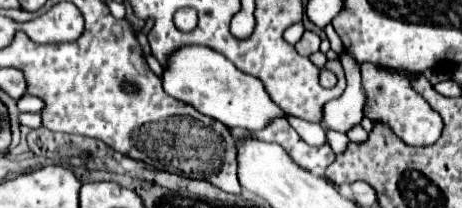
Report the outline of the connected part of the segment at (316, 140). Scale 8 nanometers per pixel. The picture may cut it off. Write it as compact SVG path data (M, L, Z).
M287 114L287 122L295 128L295 132L311 146L321 146L325 144L325 130L321 124L313 124L313 122L307 122L303 118L297 118L297 116L291 116Z

